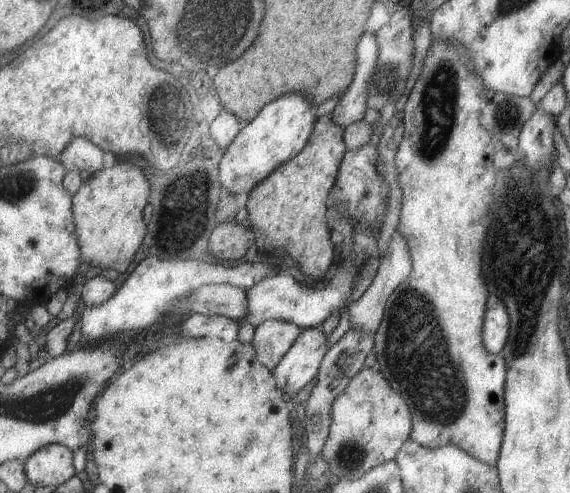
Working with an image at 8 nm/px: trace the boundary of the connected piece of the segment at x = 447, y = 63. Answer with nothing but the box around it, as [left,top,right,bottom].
[372,40,535,469]

